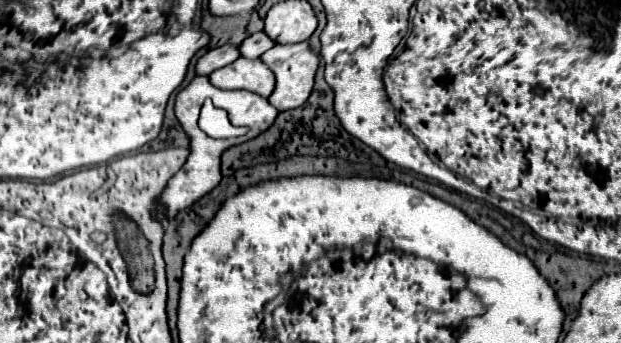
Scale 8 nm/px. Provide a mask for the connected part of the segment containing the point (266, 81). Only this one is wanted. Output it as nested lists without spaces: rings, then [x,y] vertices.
[[[237,58],[231,66],[211,72],[209,82],[225,90],[237,90],[237,88],[249,90],[263,98],[267,98],[275,88],[273,72],[267,66],[263,66],[259,58],[257,60]]]

